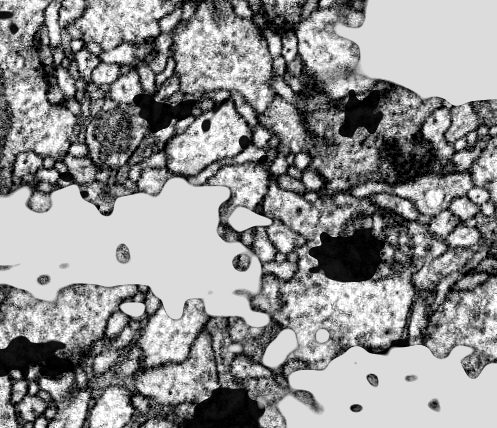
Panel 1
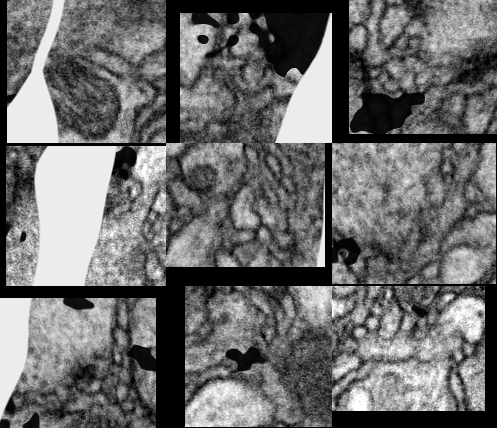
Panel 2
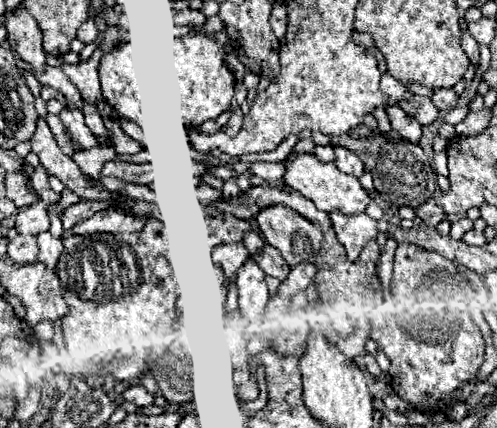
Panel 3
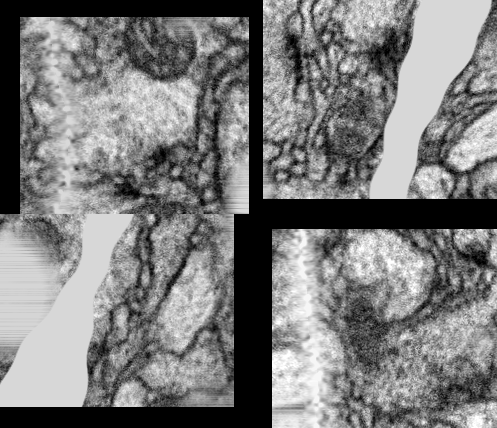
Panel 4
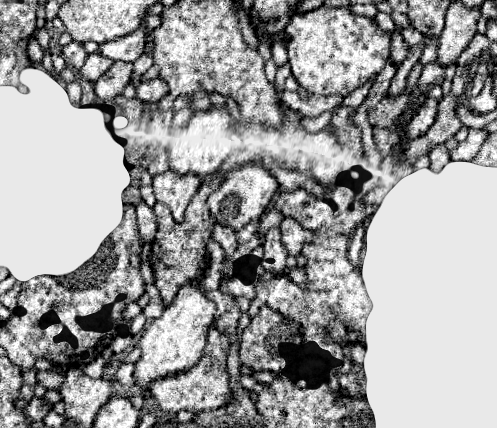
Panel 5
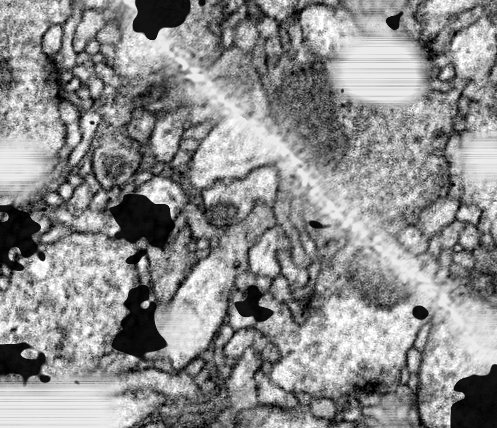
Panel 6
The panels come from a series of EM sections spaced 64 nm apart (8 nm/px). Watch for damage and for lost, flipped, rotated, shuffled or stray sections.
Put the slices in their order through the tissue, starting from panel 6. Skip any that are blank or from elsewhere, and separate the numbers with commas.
6, 2, 4, 1, 5, 3

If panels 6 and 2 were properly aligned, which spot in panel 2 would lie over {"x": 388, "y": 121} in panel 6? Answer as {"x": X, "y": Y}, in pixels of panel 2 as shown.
{"x": 33, "y": 230}

